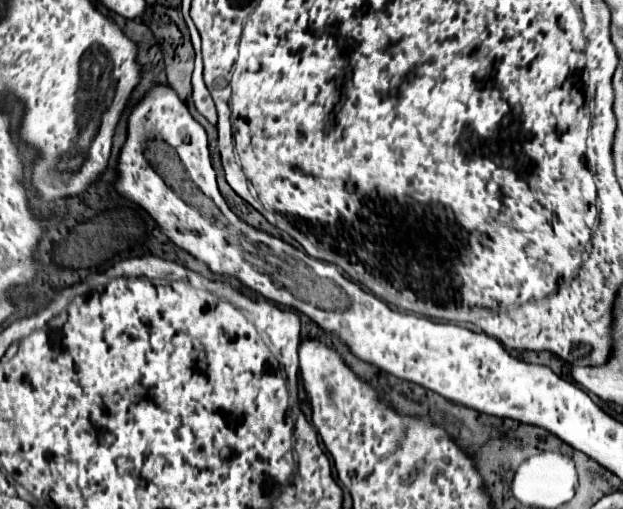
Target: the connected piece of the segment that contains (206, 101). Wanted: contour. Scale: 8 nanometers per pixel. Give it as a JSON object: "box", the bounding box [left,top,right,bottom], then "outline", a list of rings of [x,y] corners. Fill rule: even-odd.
{"box":[192,38,216,124],"outline":[[[200,38],[200,50],[196,46],[194,72],[192,72],[192,100],[194,100],[194,106],[196,110],[210,122],[210,124],[216,124],[216,106],[210,98],[210,92],[206,90],[204,86],[204,80],[202,80],[202,54],[201,54],[201,38]],[[200,52],[200,56],[196,54]]]}

